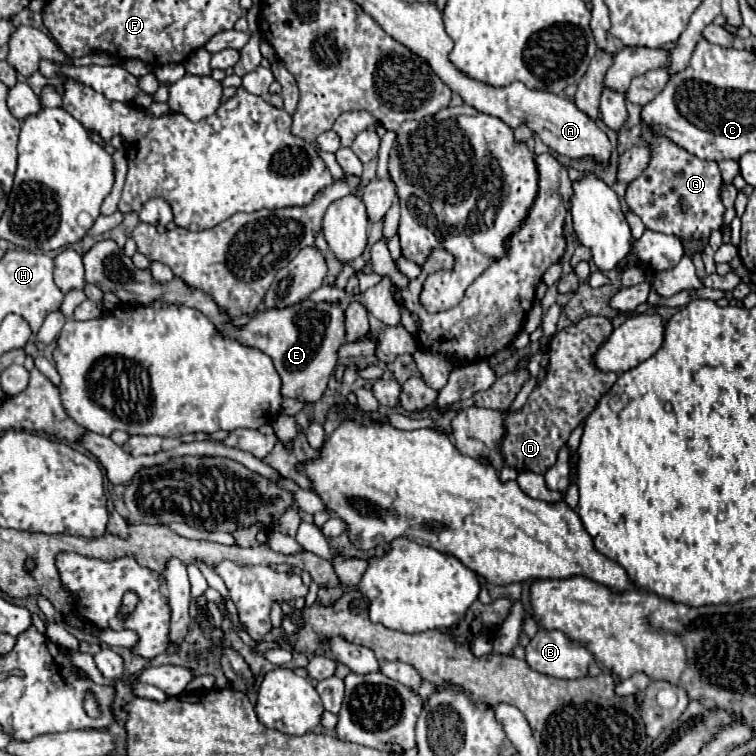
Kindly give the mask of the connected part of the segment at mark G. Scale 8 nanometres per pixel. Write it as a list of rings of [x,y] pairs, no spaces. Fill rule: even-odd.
[[[646,129],[644,137],[650,141],[652,161],[648,169],[626,189],[624,199],[630,211],[636,213],[650,231],[682,239],[708,237],[712,229],[720,229],[724,205],[720,201],[722,177],[718,163],[692,157],[688,151],[672,145],[666,137],[652,133],[652,129]]]

